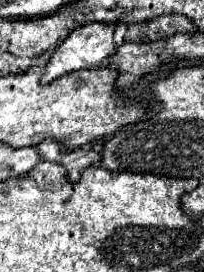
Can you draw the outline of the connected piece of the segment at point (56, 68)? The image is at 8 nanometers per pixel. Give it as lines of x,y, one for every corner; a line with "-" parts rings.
89,23
73,29
47,61
41,83
49,83
65,73
101,65
115,53
117,45
113,41
113,33
115,27
109,23

